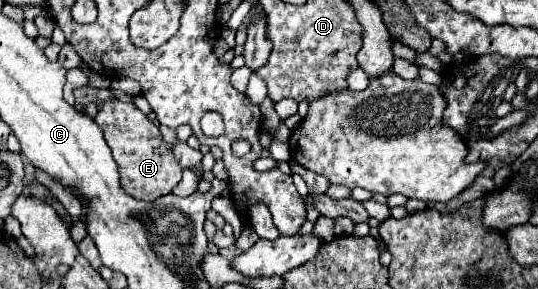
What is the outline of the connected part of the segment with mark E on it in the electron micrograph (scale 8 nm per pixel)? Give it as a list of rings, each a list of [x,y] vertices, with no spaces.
[[[108,100],[98,106],[94,122],[100,126],[106,144],[112,150],[112,156],[118,164],[120,184],[136,200],[156,200],[164,194],[170,194],[182,178],[182,168],[172,152],[172,144],[166,144],[160,136],[160,130],[142,114],[136,106],[124,104],[120,100]]]

